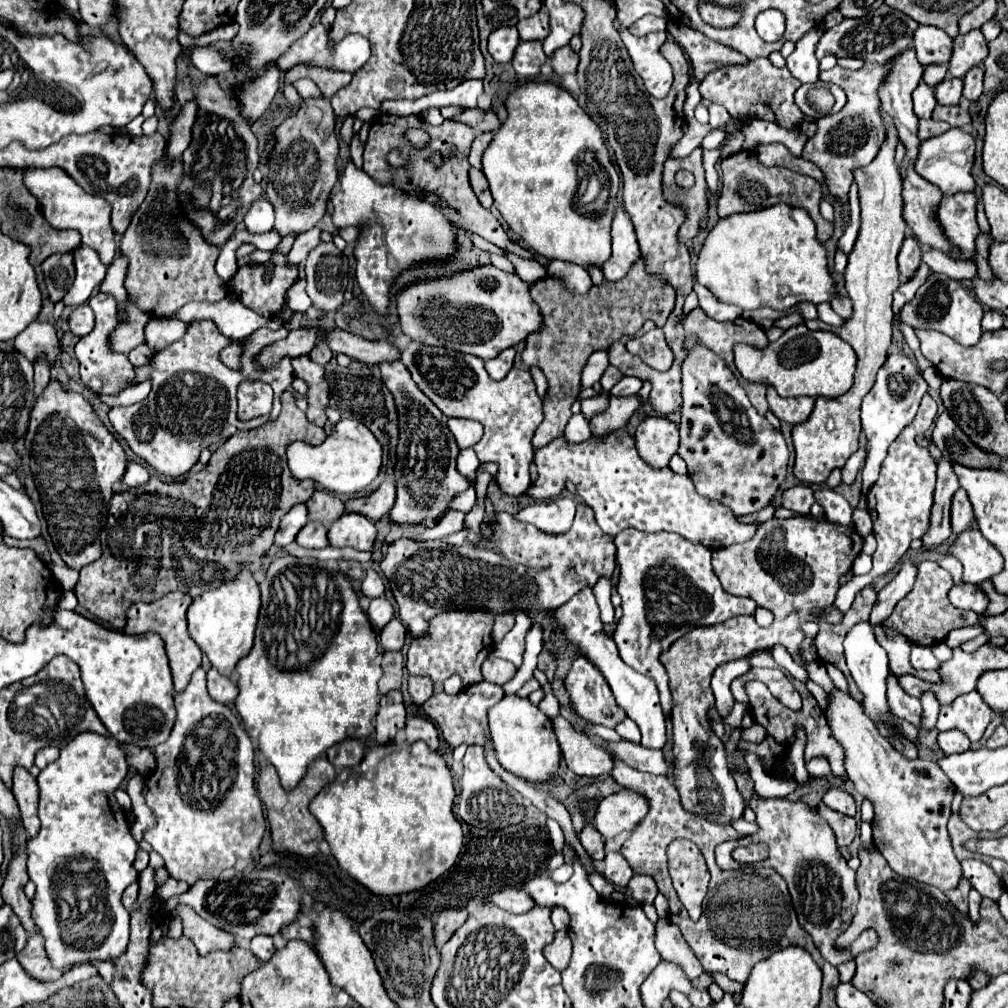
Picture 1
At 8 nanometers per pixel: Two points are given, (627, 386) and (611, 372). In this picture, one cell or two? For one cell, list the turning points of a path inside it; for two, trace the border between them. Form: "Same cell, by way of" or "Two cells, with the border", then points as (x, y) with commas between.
Two cells, with the border (608, 392), (610, 392), (610, 390), (625, 376)

